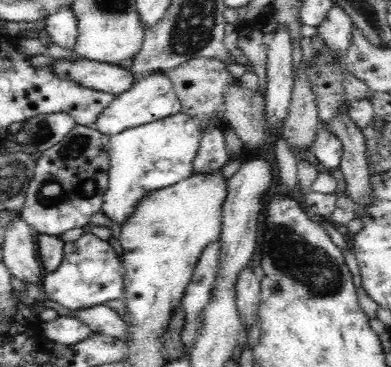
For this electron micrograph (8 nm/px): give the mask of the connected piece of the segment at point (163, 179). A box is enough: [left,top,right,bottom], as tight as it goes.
[103,112,201,226]

